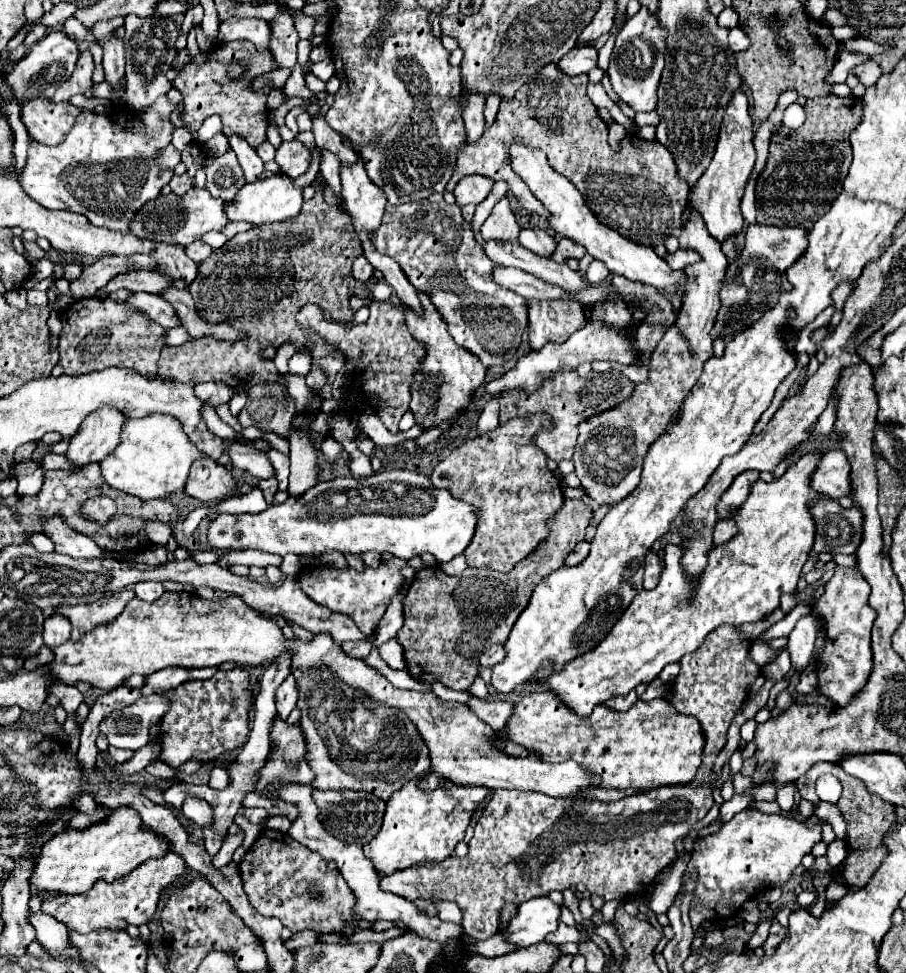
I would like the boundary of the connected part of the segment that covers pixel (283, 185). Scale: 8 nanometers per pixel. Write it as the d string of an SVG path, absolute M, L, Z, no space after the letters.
M273 174L273 176L265 178L265 180L245 184L237 192L235 202L231 202L227 206L227 218L233 220L233 222L245 220L245 222L251 222L255 226L261 226L261 224L281 222L285 218L297 216L301 212L301 204L303 204L303 190L295 188L293 180L289 176L285 176L285 174Z

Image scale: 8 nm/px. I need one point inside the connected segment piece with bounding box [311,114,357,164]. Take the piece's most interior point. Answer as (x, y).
(325, 137)

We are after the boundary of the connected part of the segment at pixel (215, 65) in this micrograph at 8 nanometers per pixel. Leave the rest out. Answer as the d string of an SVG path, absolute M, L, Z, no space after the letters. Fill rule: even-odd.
M235 40L235 42L225 42L219 48L215 48L205 62L207 64L197 64L197 66L195 66L195 62L187 64L173 80L173 86L179 88L183 94L185 112L181 114L181 120L189 126L189 130L197 130L207 116L219 114L221 122L223 122L223 130L241 130L241 134L247 136L247 142L251 146L259 146L261 142L265 142L265 130L269 124L269 120L267 120L267 114L269 114L267 94L271 92L271 86L267 86L261 92L255 92L251 88L251 82L257 76L277 70L273 54L269 50L259 52L253 46L253 42L249 42L249 40ZM235 60L243 60L249 64L249 70L243 76L243 80L229 80L227 78L223 62L235 62Z

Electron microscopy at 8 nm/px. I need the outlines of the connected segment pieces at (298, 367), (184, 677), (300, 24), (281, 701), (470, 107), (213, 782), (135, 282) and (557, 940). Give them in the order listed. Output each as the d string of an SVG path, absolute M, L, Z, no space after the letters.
M299 348L297 354L289 360L289 370L293 374L301 374L303 372L303 376L305 376L309 366L311 366L311 350L309 348Z
M165 668L159 670L157 674L147 676L147 684L141 690L142 695L153 694L155 690L169 690L169 688L177 688L183 682L189 680L207 680L217 672L217 668L209 668L209 670L185 670L185 668Z
M297 16L295 18L295 28L297 28L297 32L299 32L299 36L305 40L309 40L311 36L313 36L313 26L315 26L315 20L311 18L311 16Z
M289 676L283 684L281 690L277 690L277 714L281 720L285 720L291 710L297 704L297 688L295 688L295 678Z
M467 92L467 106L463 110L465 118L465 128L467 128L467 142L473 142L481 138L485 130L485 118L483 118L483 106L485 106L485 96L477 92Z
M214 766L210 773L209 787L213 789L224 789L229 784L229 773L226 768Z
M141 272L141 274L127 274L125 278L113 278L108 282L104 290L117 292L119 288L127 288L131 292L151 292L151 294L163 294L167 288L173 286L173 278L169 278L163 272Z
M559 922L559 928L555 932L551 932L547 938L547 942L553 944L565 944L565 942L579 942L579 930L573 926L567 926L565 922Z

